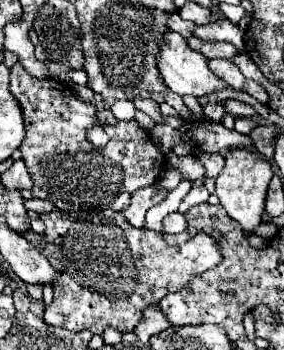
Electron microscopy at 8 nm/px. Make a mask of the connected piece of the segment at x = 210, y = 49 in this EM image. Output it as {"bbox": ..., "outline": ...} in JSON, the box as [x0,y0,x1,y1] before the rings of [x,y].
{"bbox":[187,37,239,59],"outline":[[[191,37],[187,41],[187,45],[193,49],[193,51],[199,51],[203,53],[207,59],[215,59],[215,57],[225,57],[225,59],[233,59],[239,51],[235,49],[233,43],[227,43],[227,41],[213,41],[213,43],[205,43],[205,41],[195,41],[195,37]]]}

